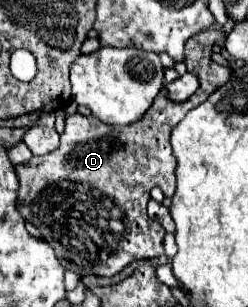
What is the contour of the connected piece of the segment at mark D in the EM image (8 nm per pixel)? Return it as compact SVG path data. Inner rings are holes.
M212 27L188 39L184 63L196 73L200 87L184 103L172 103L165 88L156 96L148 113L136 125L104 125L96 117L80 113L66 117L66 131L60 147L44 157L32 157L24 165L16 165L20 179L18 211L40 229L64 269L84 275L112 277L138 259L152 259L164 253L164 227L146 215L152 187L162 187L171 198L176 189L176 157L170 145L170 133L182 117L198 107L206 97L224 86L232 70L210 59L216 39L226 35ZM204 73L204 77L202 77Z

